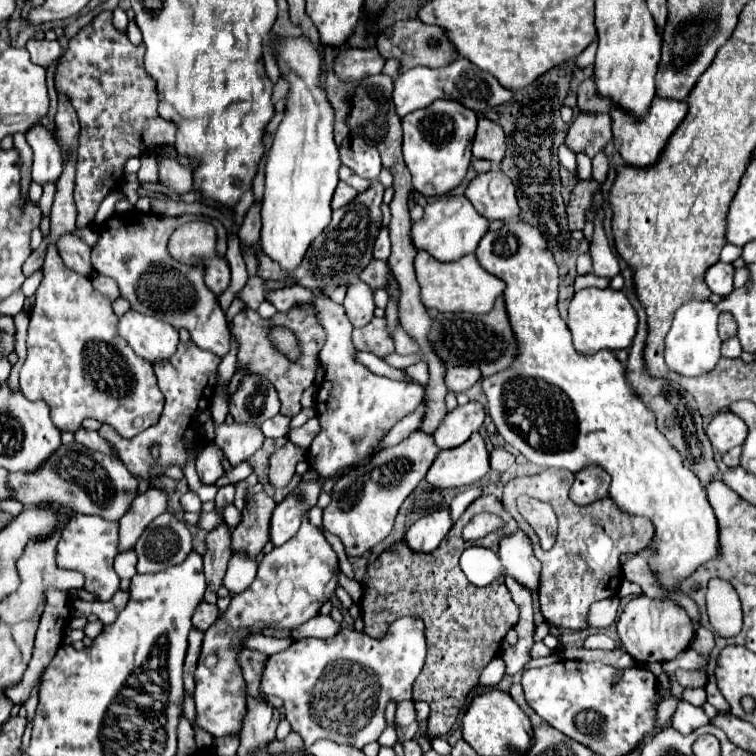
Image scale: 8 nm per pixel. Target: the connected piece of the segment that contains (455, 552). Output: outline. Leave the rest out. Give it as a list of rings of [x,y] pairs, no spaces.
[[[481,496],[475,500],[463,516],[451,526],[449,534],[443,538],[437,550],[423,554],[411,550],[403,540],[397,540],[381,552],[381,556],[369,564],[363,578],[363,622],[367,636],[383,636],[389,624],[401,616],[417,616],[425,624],[427,638],[427,658],[425,666],[415,680],[413,700],[425,700],[431,706],[427,738],[433,740],[451,730],[457,720],[459,710],[465,704],[465,696],[479,682],[481,670],[501,652],[501,640],[519,620],[517,604],[513,602],[504,578],[499,577],[493,584],[479,588],[473,586],[459,568],[459,556],[465,548],[471,546],[469,540],[463,540],[461,532],[467,522],[479,514],[491,512],[505,520],[505,532],[517,528],[515,520],[503,510],[501,502],[493,496]]]

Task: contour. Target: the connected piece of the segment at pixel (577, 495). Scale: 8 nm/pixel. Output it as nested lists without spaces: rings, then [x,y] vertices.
[[[587,466],[575,474],[575,482],[571,486],[571,500],[575,504],[591,504],[603,496],[607,496],[607,484],[611,478],[599,466]]]

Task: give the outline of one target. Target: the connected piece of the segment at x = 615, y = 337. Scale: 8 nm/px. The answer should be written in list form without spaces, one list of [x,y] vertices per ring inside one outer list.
[[[585,288],[575,292],[569,304],[569,322],[567,328],[573,338],[573,346],[577,352],[591,354],[597,350],[619,350],[629,348],[631,340],[637,332],[637,312],[631,306],[625,292],[617,292],[611,288]]]

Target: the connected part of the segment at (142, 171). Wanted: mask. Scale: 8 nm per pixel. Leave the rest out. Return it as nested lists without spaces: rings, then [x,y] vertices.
[[[145,152],[141,156],[141,168],[137,172],[139,182],[157,182],[157,160],[153,152]]]

